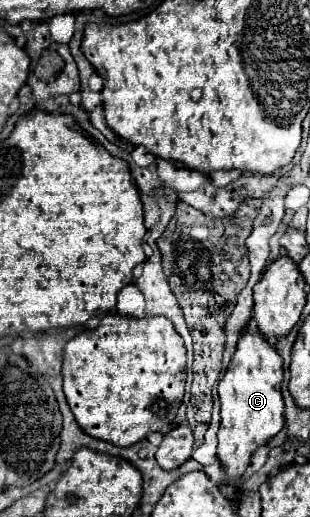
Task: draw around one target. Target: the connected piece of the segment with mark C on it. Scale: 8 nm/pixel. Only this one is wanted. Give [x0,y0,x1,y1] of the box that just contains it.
[218,329,284,479]

